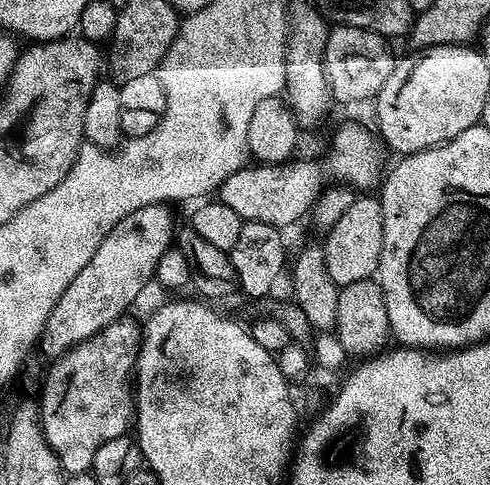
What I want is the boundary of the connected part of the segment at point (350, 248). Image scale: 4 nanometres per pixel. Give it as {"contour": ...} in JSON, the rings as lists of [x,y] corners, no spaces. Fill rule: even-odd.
{"contour":[[[373,194],[358,195],[351,202],[351,207],[343,213],[343,218],[339,218],[339,222],[335,222],[335,226],[329,228],[324,240],[323,247],[325,261],[327,262],[327,274],[331,274],[331,278],[337,285],[344,286],[351,282],[376,277],[379,258],[383,250],[383,210],[381,209],[380,199]]]}

